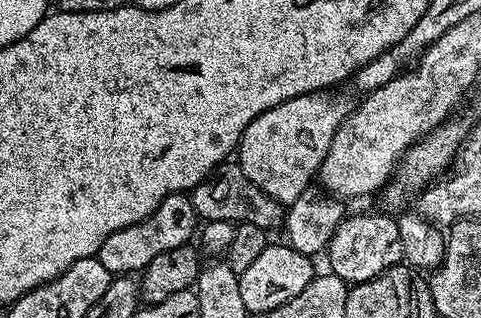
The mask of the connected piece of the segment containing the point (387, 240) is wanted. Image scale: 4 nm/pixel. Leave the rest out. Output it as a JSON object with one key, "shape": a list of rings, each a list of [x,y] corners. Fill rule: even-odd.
{"shape":[[[353,214],[344,217],[335,234],[331,236],[327,249],[328,269],[347,284],[369,282],[387,268],[402,261],[403,243],[399,236],[396,217],[385,214]],[[392,217],[392,218],[388,218]]]}

